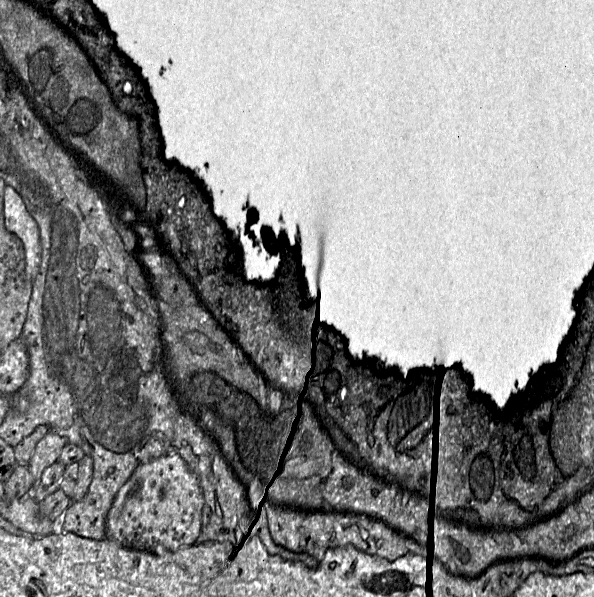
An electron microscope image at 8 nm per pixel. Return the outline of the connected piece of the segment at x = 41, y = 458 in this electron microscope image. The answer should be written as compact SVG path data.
M50 430L36 445L33 455L27 466L36 484L43 471L58 461L63 447L67 444L67 439L56 432Z

